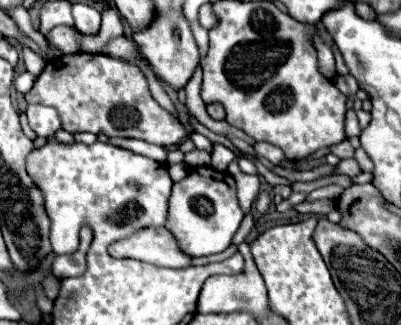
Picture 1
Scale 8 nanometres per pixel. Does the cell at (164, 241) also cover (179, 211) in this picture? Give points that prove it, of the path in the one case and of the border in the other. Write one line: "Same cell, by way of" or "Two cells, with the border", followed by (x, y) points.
Two cells, with the border (165, 227), (176, 237), (180, 248), (193, 257)

